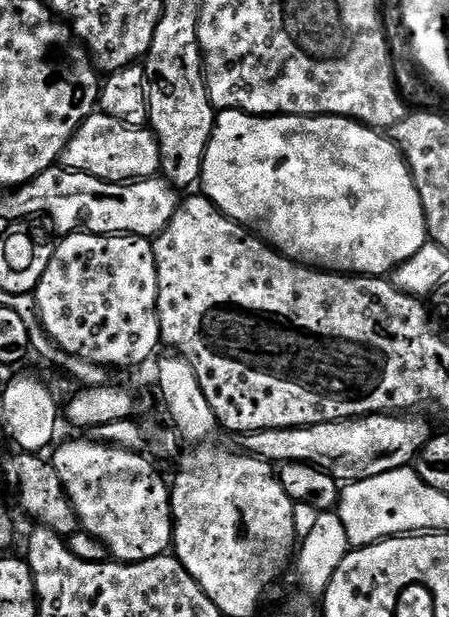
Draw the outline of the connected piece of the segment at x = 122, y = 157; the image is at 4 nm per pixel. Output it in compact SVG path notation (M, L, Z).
M94 112L71 136L67 148L63 148L59 162L64 169L83 172L104 182L140 182L146 178L158 177L161 153L152 130L128 126L111 116Z

